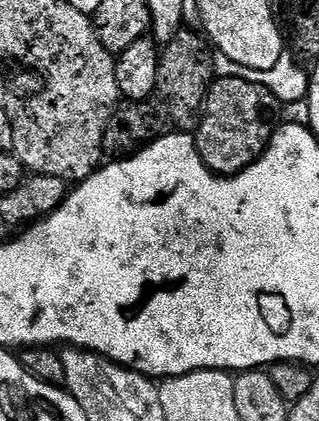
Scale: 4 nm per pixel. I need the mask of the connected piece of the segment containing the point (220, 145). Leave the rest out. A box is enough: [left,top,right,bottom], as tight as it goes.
[194,76,282,175]

